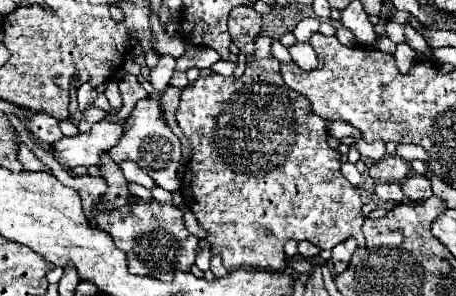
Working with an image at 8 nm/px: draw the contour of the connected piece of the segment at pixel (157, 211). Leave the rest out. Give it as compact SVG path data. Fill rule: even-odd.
M137 200L131 212L97 212L95 220L97 226L101 230L107 230L113 236L113 242L127 254L127 266L133 274L171 280L177 270L187 272L195 264L195 250L199 246L199 238L187 232L183 224L183 212L177 206L165 206L157 200Z

